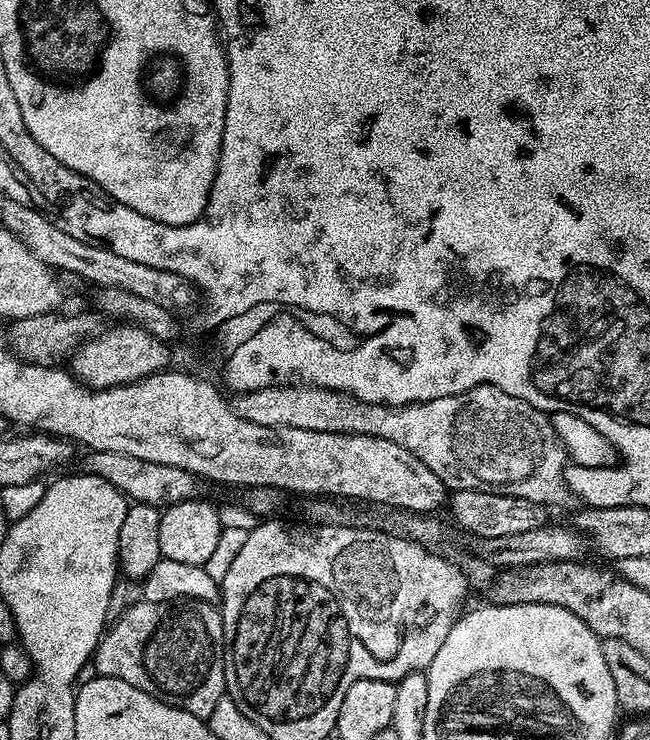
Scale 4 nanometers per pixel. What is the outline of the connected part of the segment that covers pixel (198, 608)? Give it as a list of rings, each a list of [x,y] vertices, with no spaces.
[[[141,599],[139,602],[133,602],[128,608],[125,608],[123,614],[114,621],[111,621],[110,627],[100,637],[100,645],[96,648],[94,657],[94,669],[97,676],[109,676],[110,678],[122,678],[122,682],[130,682],[138,690],[150,694],[155,700],[160,700],[164,704],[169,704],[175,708],[186,710],[194,714],[200,720],[207,721],[210,714],[214,714],[214,706],[225,699],[226,689],[224,687],[224,618],[221,609],[215,603],[206,600],[171,600],[170,602],[150,602]]]

